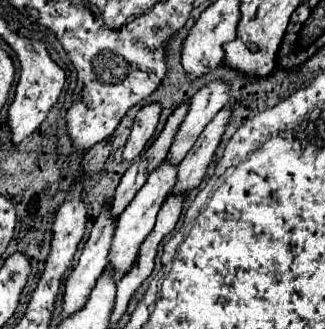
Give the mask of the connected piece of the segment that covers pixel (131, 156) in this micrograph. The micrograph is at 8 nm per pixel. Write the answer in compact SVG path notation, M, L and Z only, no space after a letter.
M147 104L137 112L135 124L131 128L131 136L129 136L127 144L123 146L123 160L125 162L133 162L135 158L141 156L141 152L149 144L151 136L155 134L155 128L157 128L157 122L159 122L159 114L161 114L161 106L159 104Z

